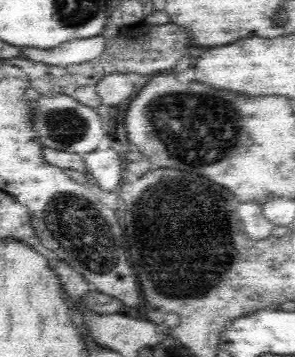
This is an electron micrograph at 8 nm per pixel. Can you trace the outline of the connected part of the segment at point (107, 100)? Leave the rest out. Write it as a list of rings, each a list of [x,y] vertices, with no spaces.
[[[121,72],[108,74],[95,84],[101,104],[110,107],[118,106],[118,104],[125,105],[129,102],[134,96],[134,86],[132,78]]]

